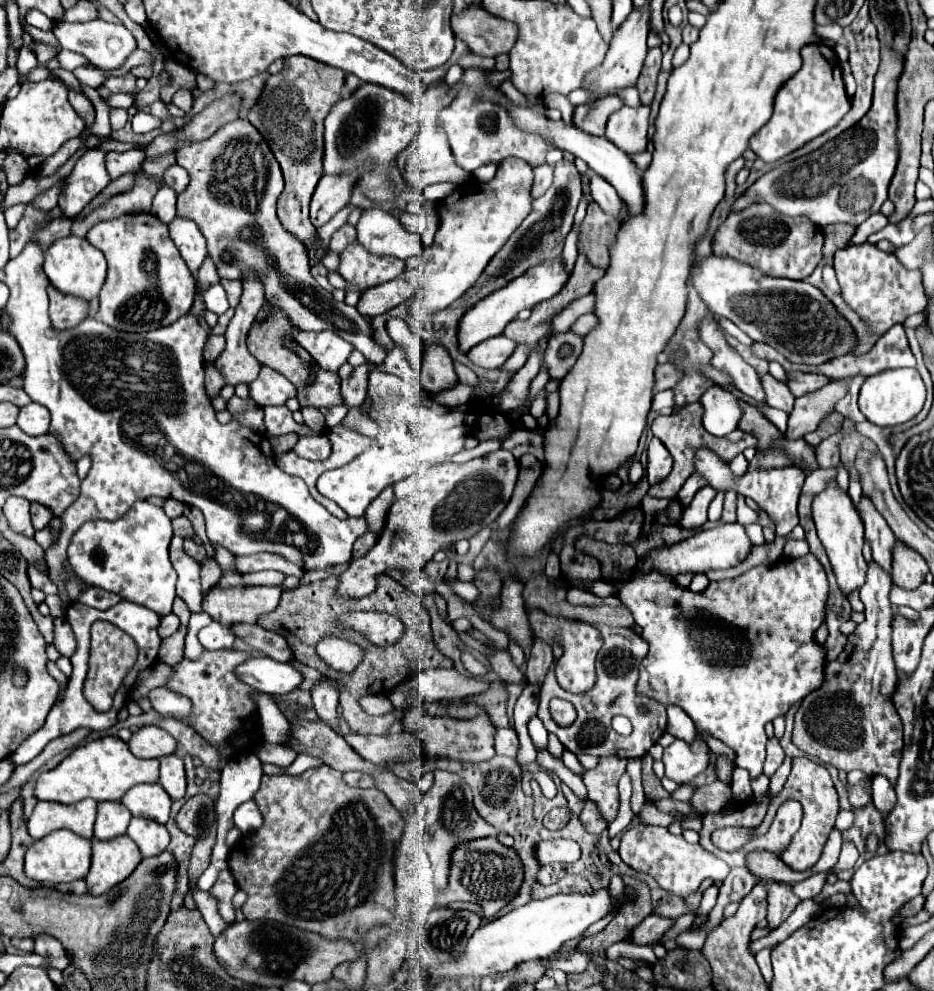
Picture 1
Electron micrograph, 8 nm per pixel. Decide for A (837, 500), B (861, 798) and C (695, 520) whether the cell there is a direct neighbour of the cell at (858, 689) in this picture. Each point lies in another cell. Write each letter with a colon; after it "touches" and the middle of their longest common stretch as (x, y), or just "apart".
A: touches (865, 577)
B: touches (865, 772)
C: apart

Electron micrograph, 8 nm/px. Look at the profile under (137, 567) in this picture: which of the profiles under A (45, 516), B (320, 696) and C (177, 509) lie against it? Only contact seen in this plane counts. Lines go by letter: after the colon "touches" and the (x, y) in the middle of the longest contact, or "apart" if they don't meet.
A: apart
B: apart
C: touches (165, 513)

